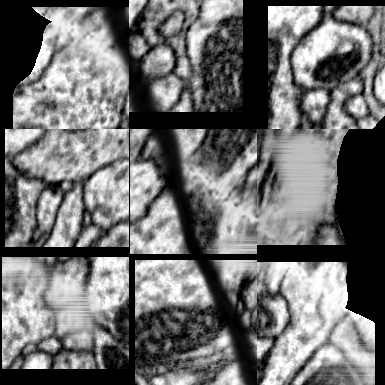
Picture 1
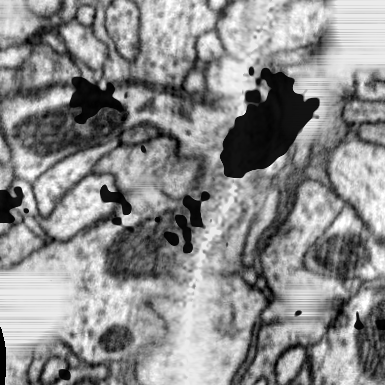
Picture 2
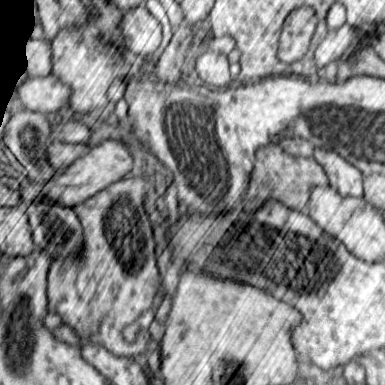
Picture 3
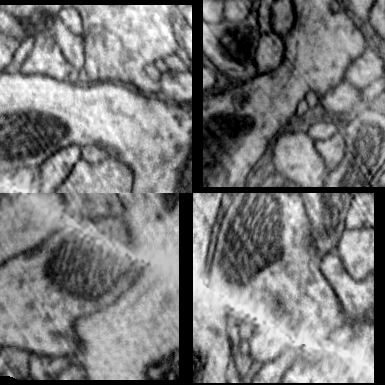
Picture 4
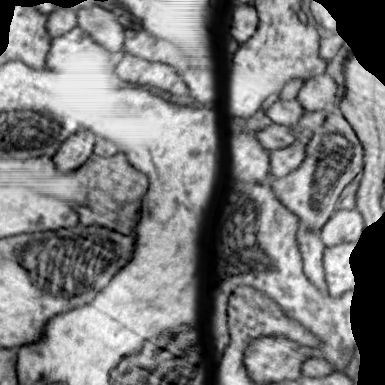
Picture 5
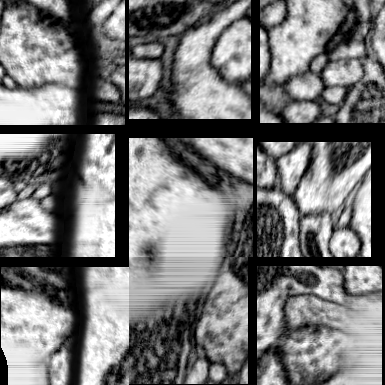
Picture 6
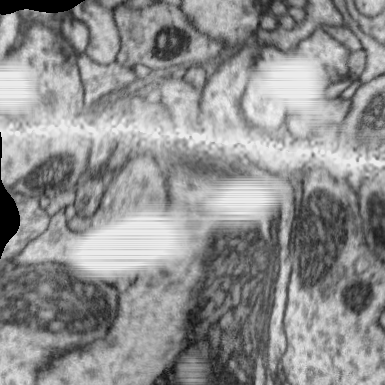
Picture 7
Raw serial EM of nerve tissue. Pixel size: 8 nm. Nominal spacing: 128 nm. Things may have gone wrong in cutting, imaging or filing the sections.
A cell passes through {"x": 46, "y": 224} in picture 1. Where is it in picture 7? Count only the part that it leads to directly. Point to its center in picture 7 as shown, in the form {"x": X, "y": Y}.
{"x": 88, "y": 197}

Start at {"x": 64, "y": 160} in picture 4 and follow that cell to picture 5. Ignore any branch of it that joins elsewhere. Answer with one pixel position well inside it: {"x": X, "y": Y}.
{"x": 77, "y": 150}

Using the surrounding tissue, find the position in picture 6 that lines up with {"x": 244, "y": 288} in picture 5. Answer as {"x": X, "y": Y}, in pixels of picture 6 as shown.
{"x": 289, "y": 294}

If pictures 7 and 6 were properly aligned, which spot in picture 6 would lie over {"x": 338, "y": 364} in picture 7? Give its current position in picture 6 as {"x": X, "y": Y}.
{"x": 298, "y": 333}

